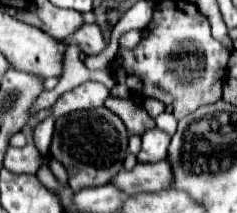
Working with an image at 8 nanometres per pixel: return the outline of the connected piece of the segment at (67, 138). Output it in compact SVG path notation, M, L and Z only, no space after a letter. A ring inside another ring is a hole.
M104 106L72 112L56 120L50 154L68 170L72 190L104 186L122 170L122 162L128 156L128 132L122 120Z

